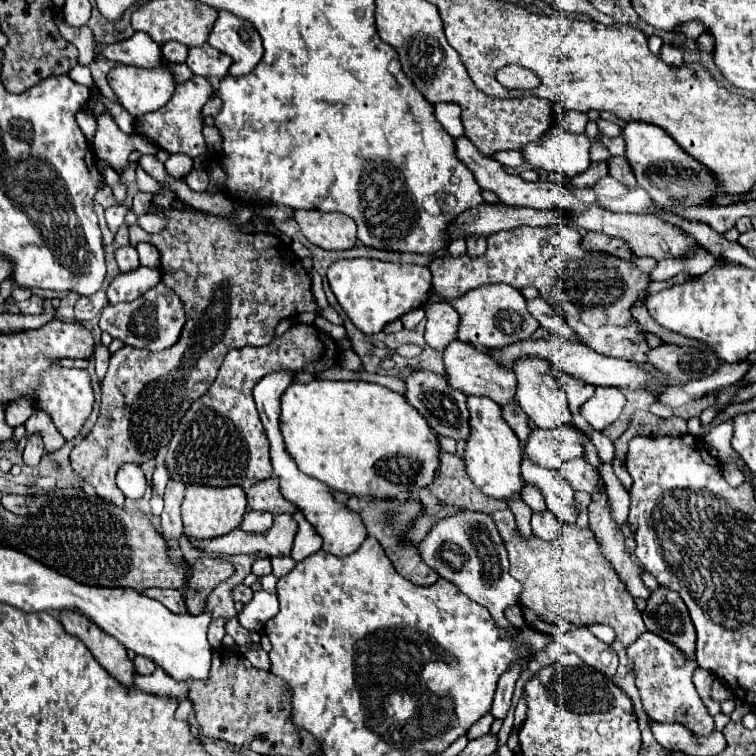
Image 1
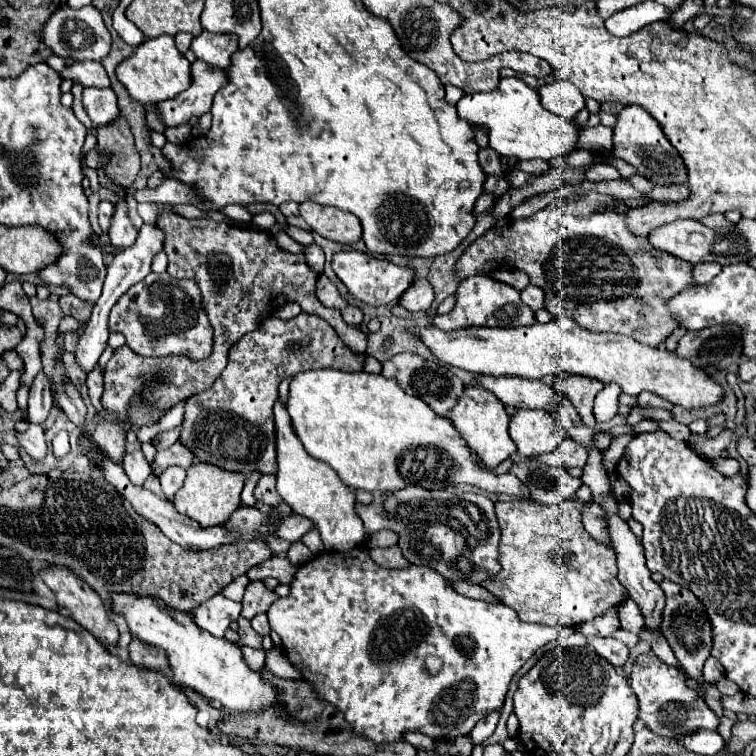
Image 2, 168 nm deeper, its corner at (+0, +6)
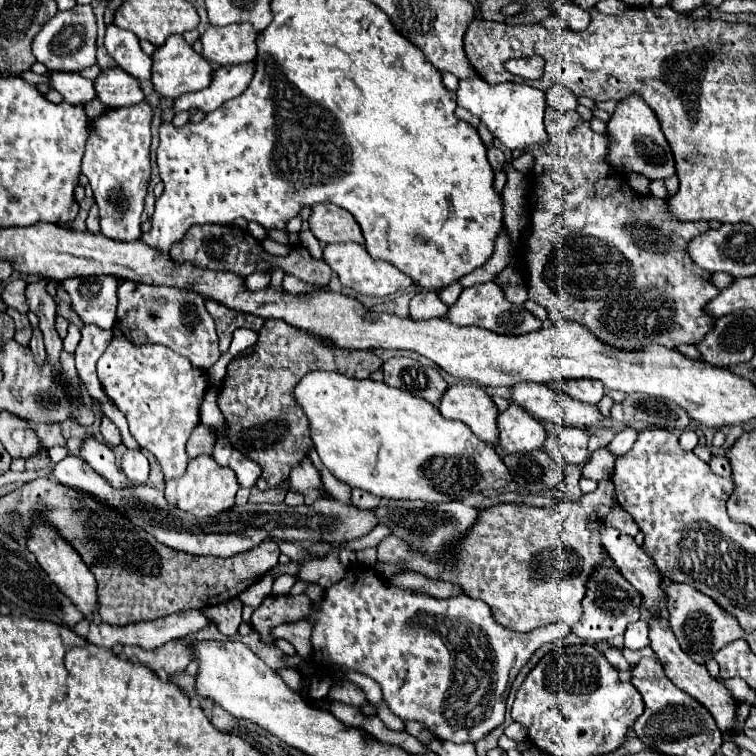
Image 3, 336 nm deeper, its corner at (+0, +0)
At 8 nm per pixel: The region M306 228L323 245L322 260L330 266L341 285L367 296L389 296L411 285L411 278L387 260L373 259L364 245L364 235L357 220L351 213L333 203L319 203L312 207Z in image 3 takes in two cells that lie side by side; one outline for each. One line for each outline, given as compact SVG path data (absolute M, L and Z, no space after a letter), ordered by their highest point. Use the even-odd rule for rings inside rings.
M333 203L315 204L306 228L323 246L349 242L364 244L364 235L354 216Z
M352 242L326 244L323 246L322 260L330 266L332 273L337 275L343 287L351 288L359 294L389 296L399 290L405 290L407 286L412 286L411 278L407 274L387 260L373 259L364 244Z

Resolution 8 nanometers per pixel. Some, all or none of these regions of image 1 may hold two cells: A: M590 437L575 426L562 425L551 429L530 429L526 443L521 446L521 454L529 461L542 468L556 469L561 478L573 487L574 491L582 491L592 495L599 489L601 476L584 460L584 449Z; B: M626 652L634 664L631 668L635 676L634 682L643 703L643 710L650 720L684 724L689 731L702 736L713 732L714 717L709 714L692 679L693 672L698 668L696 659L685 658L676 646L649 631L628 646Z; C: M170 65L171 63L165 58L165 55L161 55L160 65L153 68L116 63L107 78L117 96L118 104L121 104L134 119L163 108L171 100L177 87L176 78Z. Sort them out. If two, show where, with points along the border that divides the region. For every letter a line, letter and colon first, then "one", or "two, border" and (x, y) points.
A: two, border (583, 457), (573, 457), (570, 460), (566, 460), (556, 469)
B: one
C: one

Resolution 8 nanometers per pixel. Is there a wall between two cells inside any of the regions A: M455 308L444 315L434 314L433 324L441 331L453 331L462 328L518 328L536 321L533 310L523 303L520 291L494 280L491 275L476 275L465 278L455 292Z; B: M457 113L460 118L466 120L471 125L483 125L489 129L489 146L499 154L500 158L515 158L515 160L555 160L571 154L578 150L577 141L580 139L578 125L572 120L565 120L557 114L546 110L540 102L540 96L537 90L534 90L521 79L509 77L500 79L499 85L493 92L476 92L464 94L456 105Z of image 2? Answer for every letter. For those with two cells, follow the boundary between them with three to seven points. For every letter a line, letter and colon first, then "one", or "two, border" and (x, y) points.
A: one
B: one

